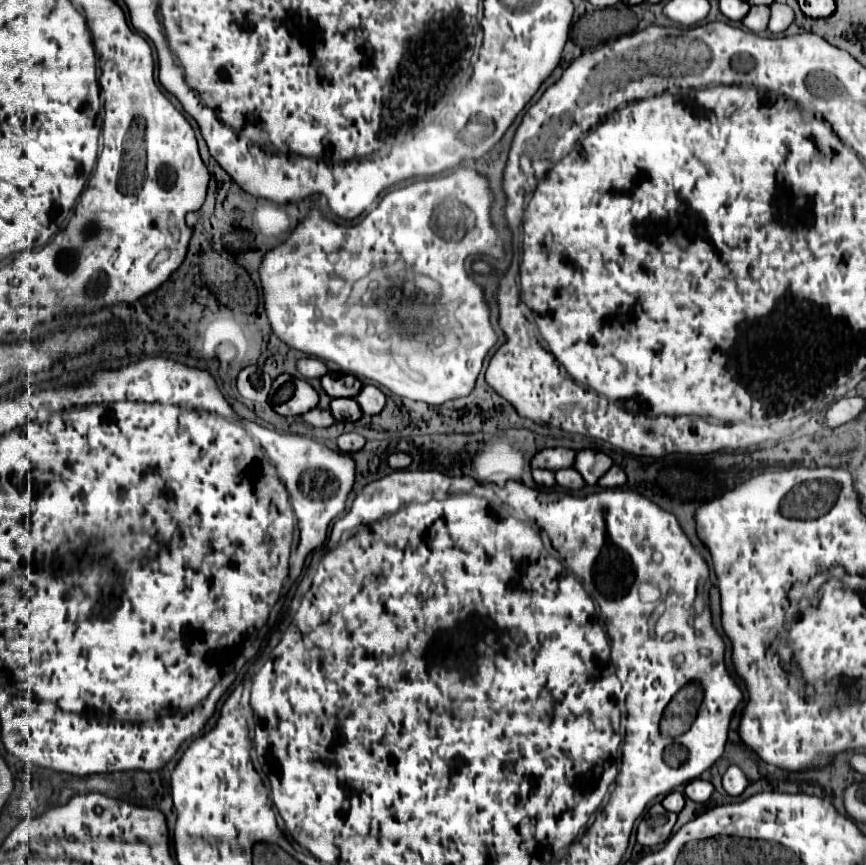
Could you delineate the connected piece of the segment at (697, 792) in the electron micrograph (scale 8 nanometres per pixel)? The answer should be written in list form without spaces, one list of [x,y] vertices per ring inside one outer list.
[[[703,779],[689,781],[687,787],[685,787],[685,795],[687,795],[691,801],[703,803],[703,801],[707,801],[707,799],[713,795],[713,785],[711,785],[709,781],[703,781]]]

